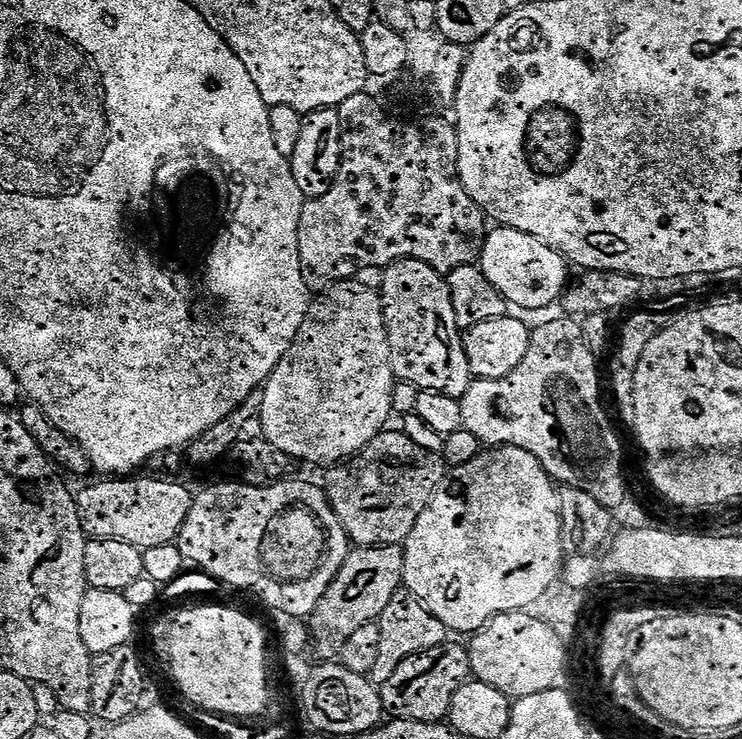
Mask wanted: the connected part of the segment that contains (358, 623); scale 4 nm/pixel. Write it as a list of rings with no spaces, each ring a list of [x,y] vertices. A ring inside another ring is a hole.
[[[380,544],[377,548],[353,547],[348,553],[342,570],[338,570],[334,582],[330,582],[326,594],[322,594],[322,602],[318,602],[318,606],[312,611],[310,617],[310,640],[314,648],[316,644],[316,652],[321,656],[319,659],[324,662],[335,661],[353,634],[357,633],[362,626],[377,623],[382,610],[386,610],[386,606],[390,606],[394,594],[401,591],[403,582],[404,550],[401,545]]]

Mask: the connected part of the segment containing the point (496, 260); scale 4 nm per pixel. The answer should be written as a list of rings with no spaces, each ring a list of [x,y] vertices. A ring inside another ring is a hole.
[[[496,226],[485,235],[484,247],[480,249],[478,267],[498,294],[504,296],[514,309],[529,308],[536,312],[539,308],[548,308],[559,301],[564,289],[570,283],[570,265],[560,252],[555,252],[546,242],[526,234],[522,230],[514,230]]]

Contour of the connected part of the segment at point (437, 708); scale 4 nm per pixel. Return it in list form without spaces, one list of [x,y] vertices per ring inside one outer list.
[[[452,643],[406,658],[381,685],[380,700],[389,719],[441,723],[447,717],[454,694],[471,677],[467,647]]]

